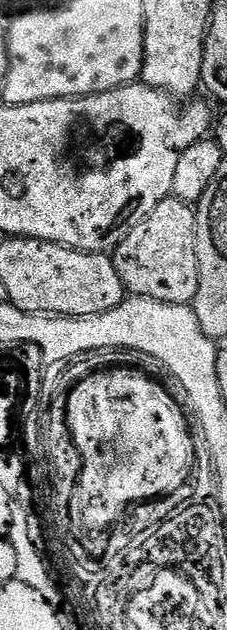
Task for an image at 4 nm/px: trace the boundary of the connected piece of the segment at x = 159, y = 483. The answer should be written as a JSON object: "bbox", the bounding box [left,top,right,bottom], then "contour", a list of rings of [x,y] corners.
{"bbox":[79,368,197,523],"contour":[[[127,368],[127,426],[123,428],[125,442],[135,456],[123,460],[121,470],[101,486],[101,478],[91,478],[91,462],[81,463],[79,498],[93,502],[93,510],[107,521],[115,523],[123,512],[158,499],[187,484],[197,469],[196,446],[192,442],[190,419],[185,419],[181,406],[148,373]]]}

